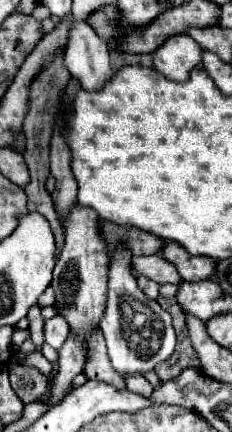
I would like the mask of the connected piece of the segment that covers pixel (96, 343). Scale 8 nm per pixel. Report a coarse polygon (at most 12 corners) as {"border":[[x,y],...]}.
{"border":[[101,330],[89,338],[85,374],[122,390],[123,378],[113,372]]}

